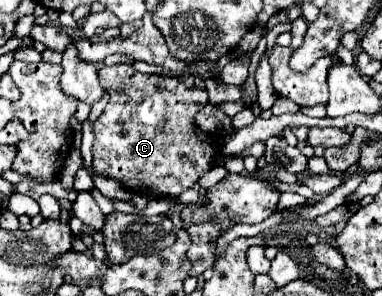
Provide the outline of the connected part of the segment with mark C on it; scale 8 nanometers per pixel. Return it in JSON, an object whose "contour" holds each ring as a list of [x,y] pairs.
{"contour":[[[120,63],[112,67],[102,67],[98,71],[100,83],[104,89],[110,91],[110,101],[104,113],[94,123],[94,161],[92,169],[106,177],[116,179],[122,187],[134,193],[144,193],[146,197],[178,197],[182,191],[190,189],[200,175],[210,171],[216,155],[220,153],[220,145],[224,141],[224,133],[208,133],[202,131],[194,117],[208,105],[208,93],[204,87],[186,87],[176,77],[162,77],[162,75],[142,75],[134,73],[132,65]]]}

